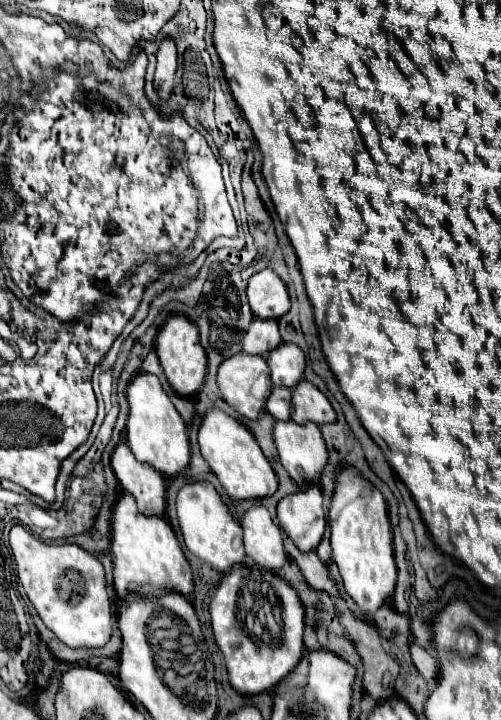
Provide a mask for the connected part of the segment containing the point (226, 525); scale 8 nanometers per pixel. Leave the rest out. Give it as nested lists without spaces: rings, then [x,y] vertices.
[[[209,482],[185,484],[177,494],[177,518],[183,532],[185,546],[197,558],[205,560],[217,572],[229,572],[235,564],[245,560],[243,548],[243,530],[239,522],[231,516],[229,508],[223,504],[221,496]]]

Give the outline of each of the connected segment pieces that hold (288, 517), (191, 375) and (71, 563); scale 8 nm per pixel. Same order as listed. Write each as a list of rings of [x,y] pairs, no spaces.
[[[307,484],[285,496],[277,504],[277,518],[299,550],[313,550],[325,532],[325,512],[319,486]]]
[[[171,314],[167,318],[167,322],[157,332],[155,352],[161,360],[161,366],[165,370],[165,376],[169,380],[171,388],[185,398],[191,398],[193,394],[197,394],[197,390],[201,388],[203,378],[207,374],[207,368],[205,368],[207,366],[207,354],[199,342],[197,324],[183,314]]]
[[[19,524],[11,528],[9,544],[13,550],[13,558],[17,562],[17,576],[45,626],[71,648],[103,646],[111,636],[111,606],[109,596],[105,592],[105,572],[101,562],[93,554],[79,548],[77,544],[47,544],[37,534]]]

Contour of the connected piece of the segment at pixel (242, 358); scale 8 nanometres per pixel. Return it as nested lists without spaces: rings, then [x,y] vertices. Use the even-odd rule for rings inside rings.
[[[239,352],[239,354],[221,362],[219,372],[217,372],[217,384],[219,384],[221,396],[225,398],[225,402],[231,404],[231,408],[235,408],[237,412],[241,412],[243,416],[247,416],[251,420],[257,420],[257,416],[265,408],[267,396],[271,394],[271,388],[273,388],[265,358],[263,356],[251,356],[245,352]]]

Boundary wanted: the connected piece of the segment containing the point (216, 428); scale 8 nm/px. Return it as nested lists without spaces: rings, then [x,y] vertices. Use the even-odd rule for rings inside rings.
[[[217,408],[209,410],[199,428],[199,448],[209,468],[213,470],[213,474],[217,476],[217,480],[231,498],[245,500],[245,498],[263,498],[275,494],[277,476],[269,460],[263,456],[263,450],[259,448],[255,436],[251,436],[249,428],[239,424],[235,418],[227,416]]]

